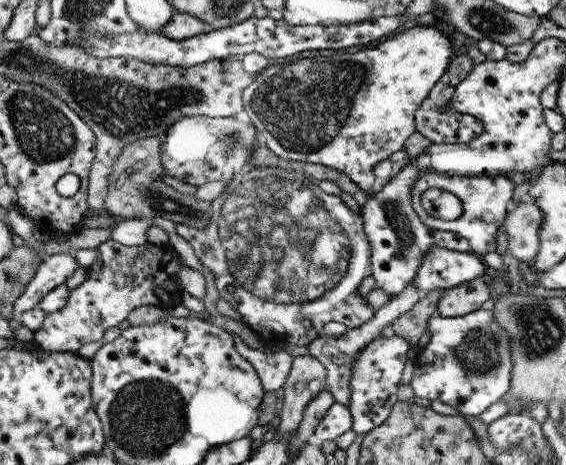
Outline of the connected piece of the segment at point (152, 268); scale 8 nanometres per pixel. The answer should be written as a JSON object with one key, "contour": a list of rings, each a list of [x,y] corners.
{"contour":[[[110,239],[96,248],[100,250],[98,261],[92,263],[86,269],[84,283],[71,291],[69,301],[66,302],[64,307],[61,307],[58,311],[47,313],[41,327],[33,331],[33,340],[38,348],[52,352],[77,353],[83,345],[98,342],[102,339],[107,329],[114,328],[118,323],[127,319],[130,311],[137,307],[154,304],[169,309],[175,303],[181,303],[180,292],[182,287],[180,286],[177,272],[182,261],[172,248],[158,247],[149,242],[145,245],[127,247]]]}

